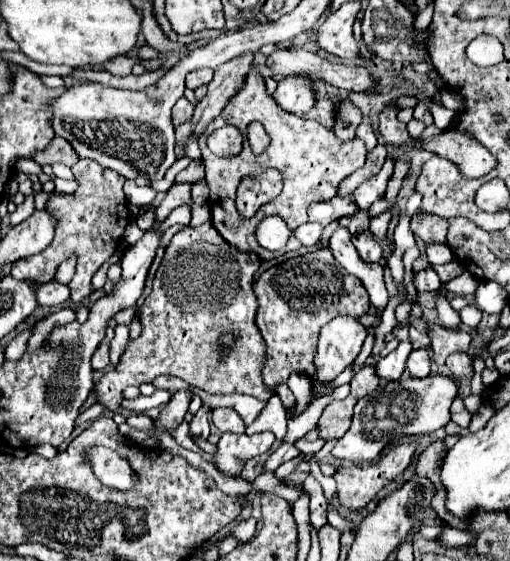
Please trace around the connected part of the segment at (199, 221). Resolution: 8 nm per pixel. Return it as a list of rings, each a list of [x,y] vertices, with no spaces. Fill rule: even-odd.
[[[192,208],[191,225],[198,227],[204,223],[211,222],[210,208]]]

